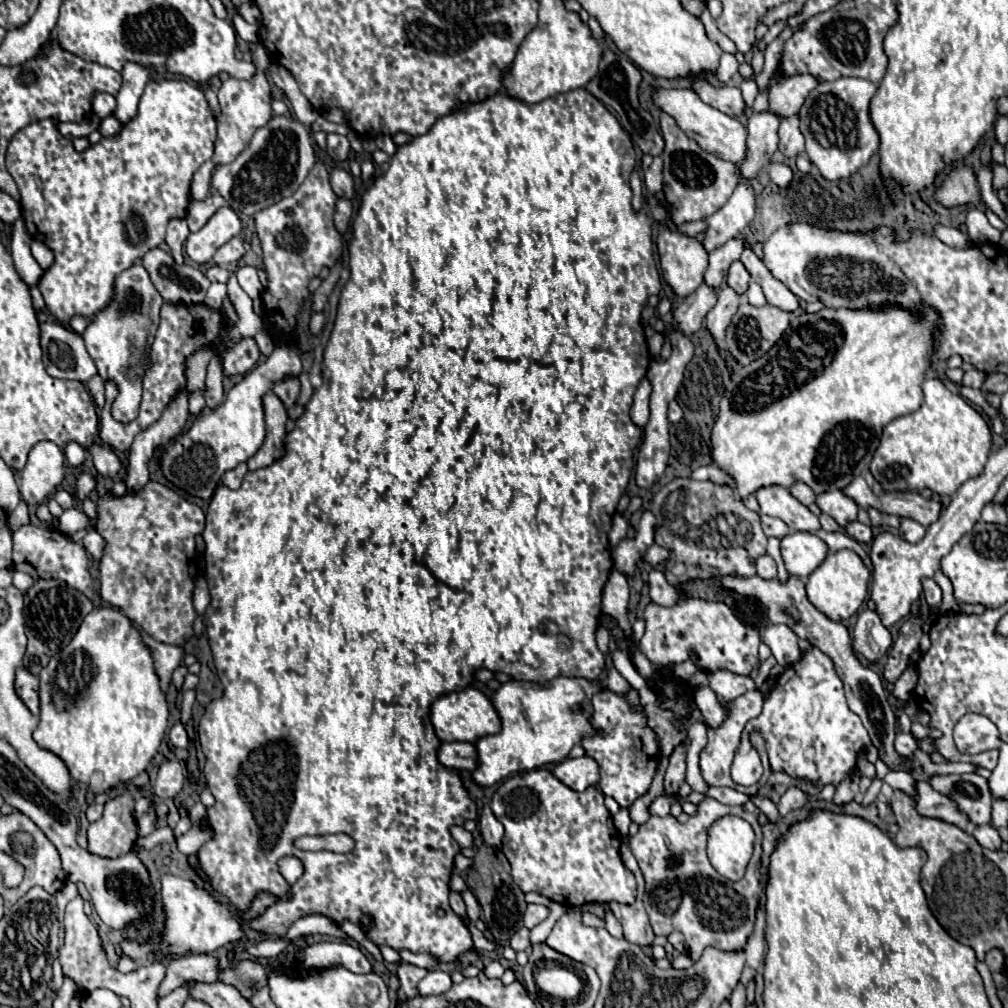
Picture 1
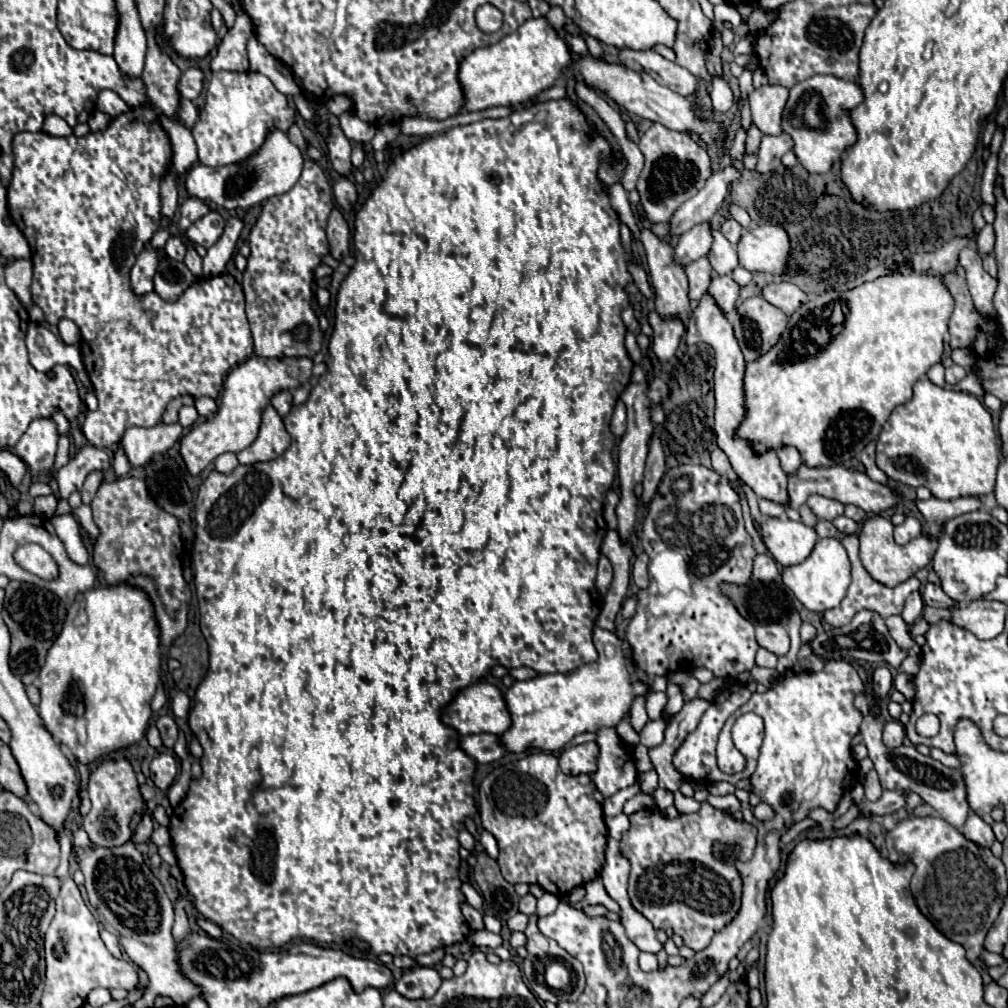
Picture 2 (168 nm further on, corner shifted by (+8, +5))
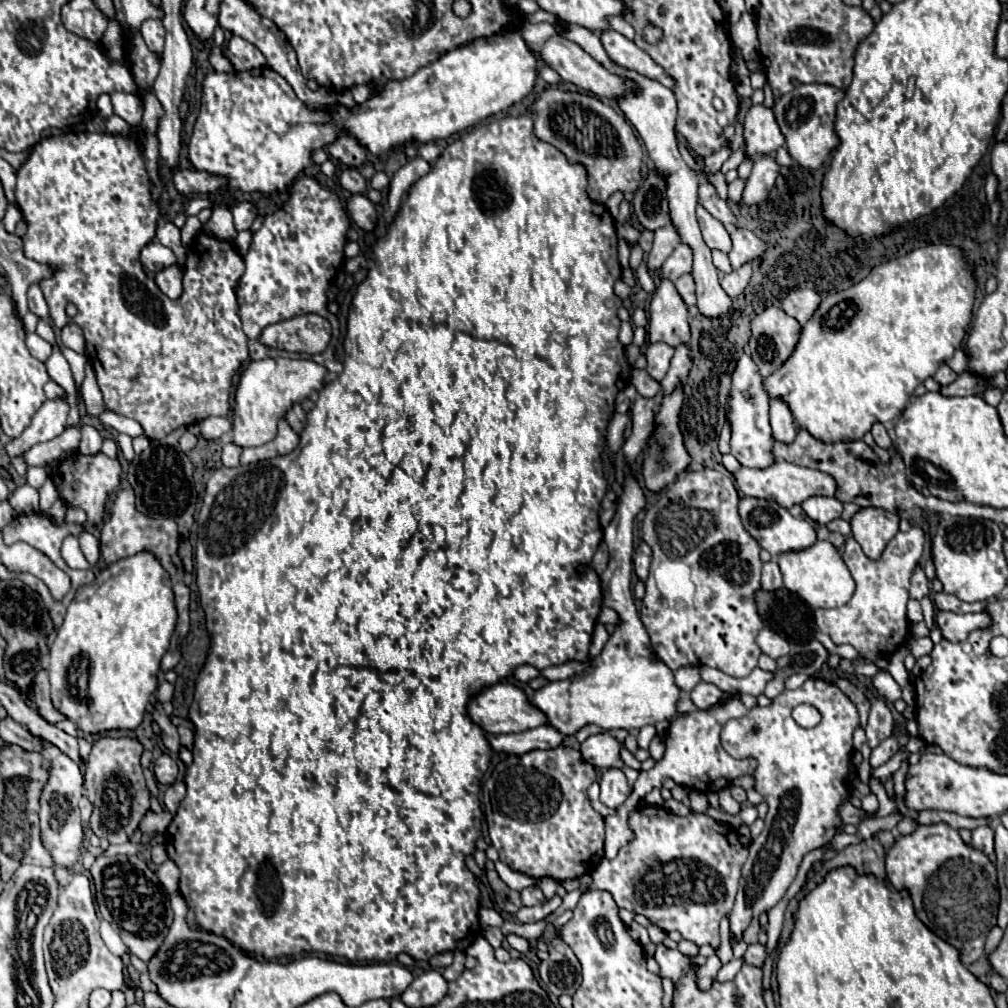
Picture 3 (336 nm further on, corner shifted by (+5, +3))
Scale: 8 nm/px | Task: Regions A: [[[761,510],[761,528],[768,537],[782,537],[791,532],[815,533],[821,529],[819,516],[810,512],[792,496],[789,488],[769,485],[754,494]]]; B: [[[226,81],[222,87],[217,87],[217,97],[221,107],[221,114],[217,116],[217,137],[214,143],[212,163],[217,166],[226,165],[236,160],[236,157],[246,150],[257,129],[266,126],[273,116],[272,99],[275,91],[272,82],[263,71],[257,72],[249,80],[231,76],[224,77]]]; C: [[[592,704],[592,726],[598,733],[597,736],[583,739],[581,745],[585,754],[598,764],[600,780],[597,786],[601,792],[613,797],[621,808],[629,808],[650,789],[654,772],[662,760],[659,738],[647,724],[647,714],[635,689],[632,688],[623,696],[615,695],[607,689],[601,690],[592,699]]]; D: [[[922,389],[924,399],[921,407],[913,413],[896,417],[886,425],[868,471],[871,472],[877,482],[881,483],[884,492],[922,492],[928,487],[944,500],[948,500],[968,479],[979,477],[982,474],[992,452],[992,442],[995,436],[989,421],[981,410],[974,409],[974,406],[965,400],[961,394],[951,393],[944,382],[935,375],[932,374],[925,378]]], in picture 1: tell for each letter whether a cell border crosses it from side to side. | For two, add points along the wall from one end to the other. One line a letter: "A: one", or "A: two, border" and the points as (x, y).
A: two, border (761, 514), (776, 516), (791, 531)
B: one
C: one
D: one

